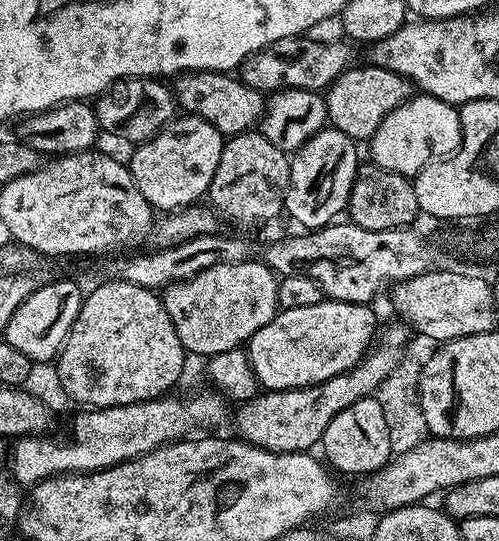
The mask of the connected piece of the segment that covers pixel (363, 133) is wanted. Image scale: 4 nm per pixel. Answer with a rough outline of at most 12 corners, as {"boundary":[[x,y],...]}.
{"boundary":[[370,63],[325,90],[330,128],[370,142],[413,96],[406,77]]}

